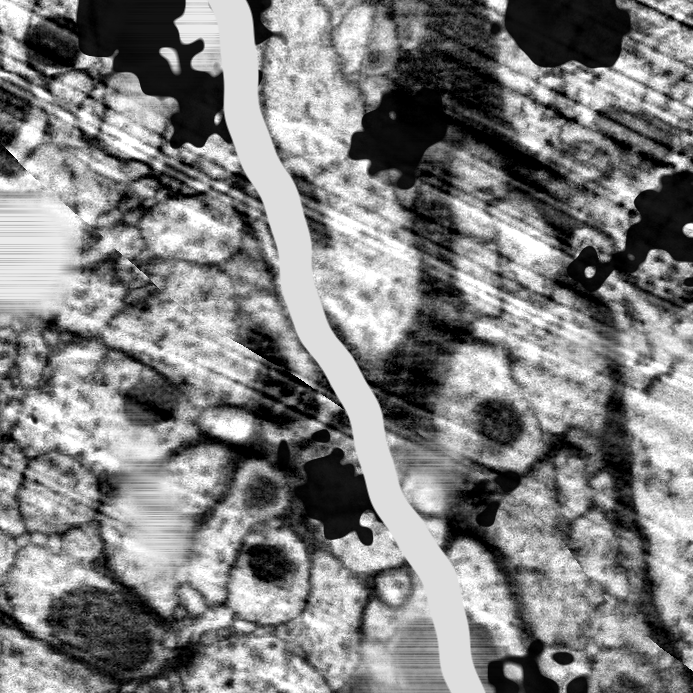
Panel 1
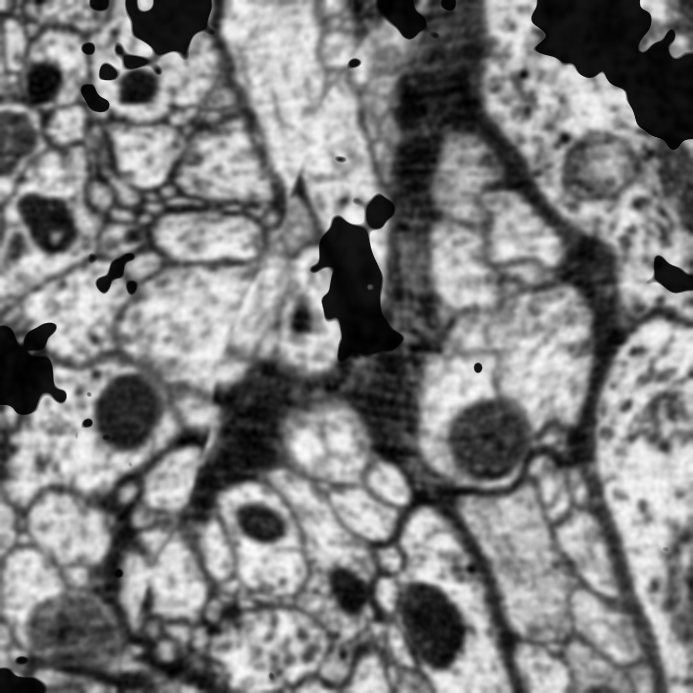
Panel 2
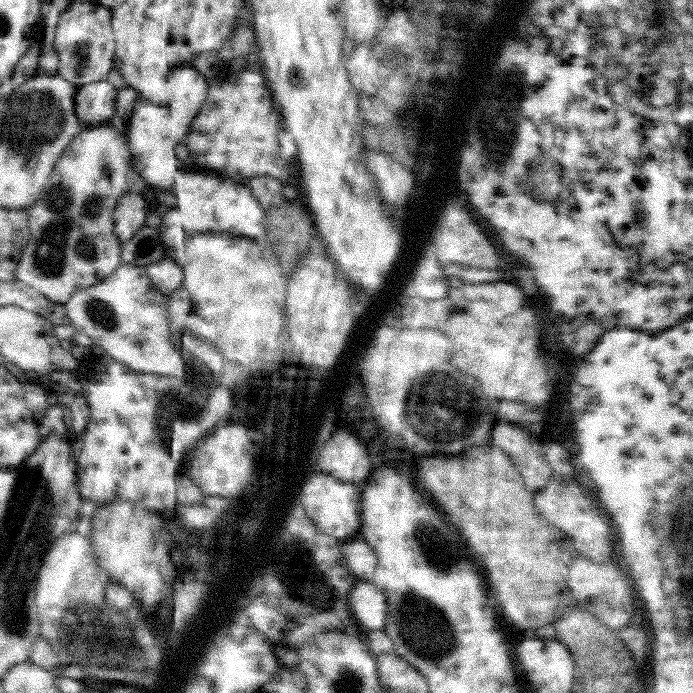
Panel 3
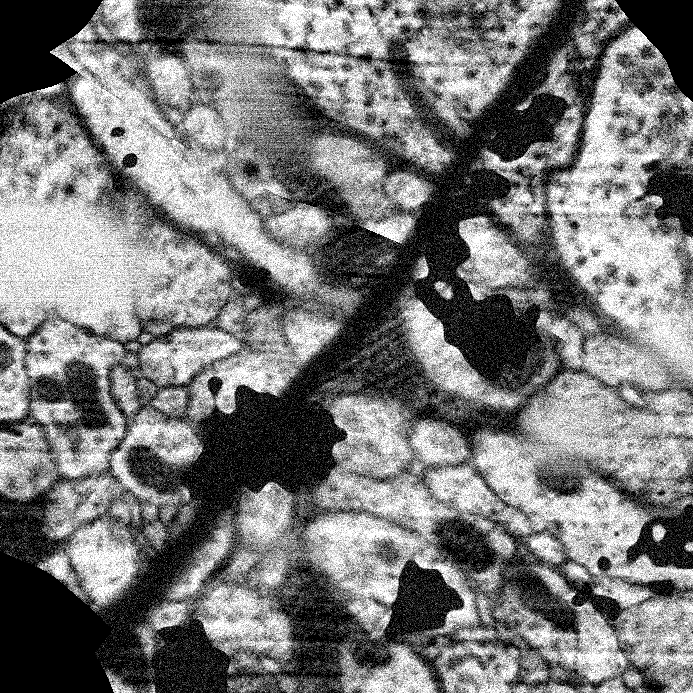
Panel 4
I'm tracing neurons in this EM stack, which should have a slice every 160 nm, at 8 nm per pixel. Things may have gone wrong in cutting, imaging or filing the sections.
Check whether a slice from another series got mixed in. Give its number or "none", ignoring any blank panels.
none

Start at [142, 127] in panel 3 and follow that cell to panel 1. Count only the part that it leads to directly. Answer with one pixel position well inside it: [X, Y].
[135, 122]

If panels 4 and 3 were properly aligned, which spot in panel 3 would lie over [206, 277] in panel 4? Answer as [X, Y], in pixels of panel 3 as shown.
[264, 142]

